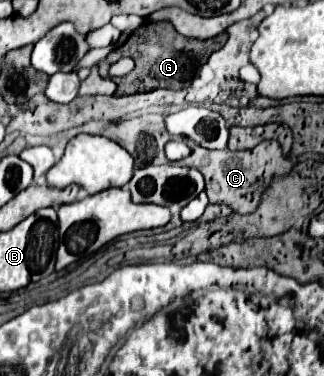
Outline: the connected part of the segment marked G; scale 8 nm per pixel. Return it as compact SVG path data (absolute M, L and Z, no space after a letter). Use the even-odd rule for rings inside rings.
M146 22L140 28L136 28L136 32L126 40L124 46L112 50L100 62L100 76L108 78L108 68L120 58L130 56L136 62L136 66L130 74L116 78L116 86L118 86L116 94L136 94L140 90L156 90L156 88L184 88L192 82L196 70L206 64L208 56L216 52L226 38L228 34L222 32L212 40L192 40L192 38L180 36L170 22Z

